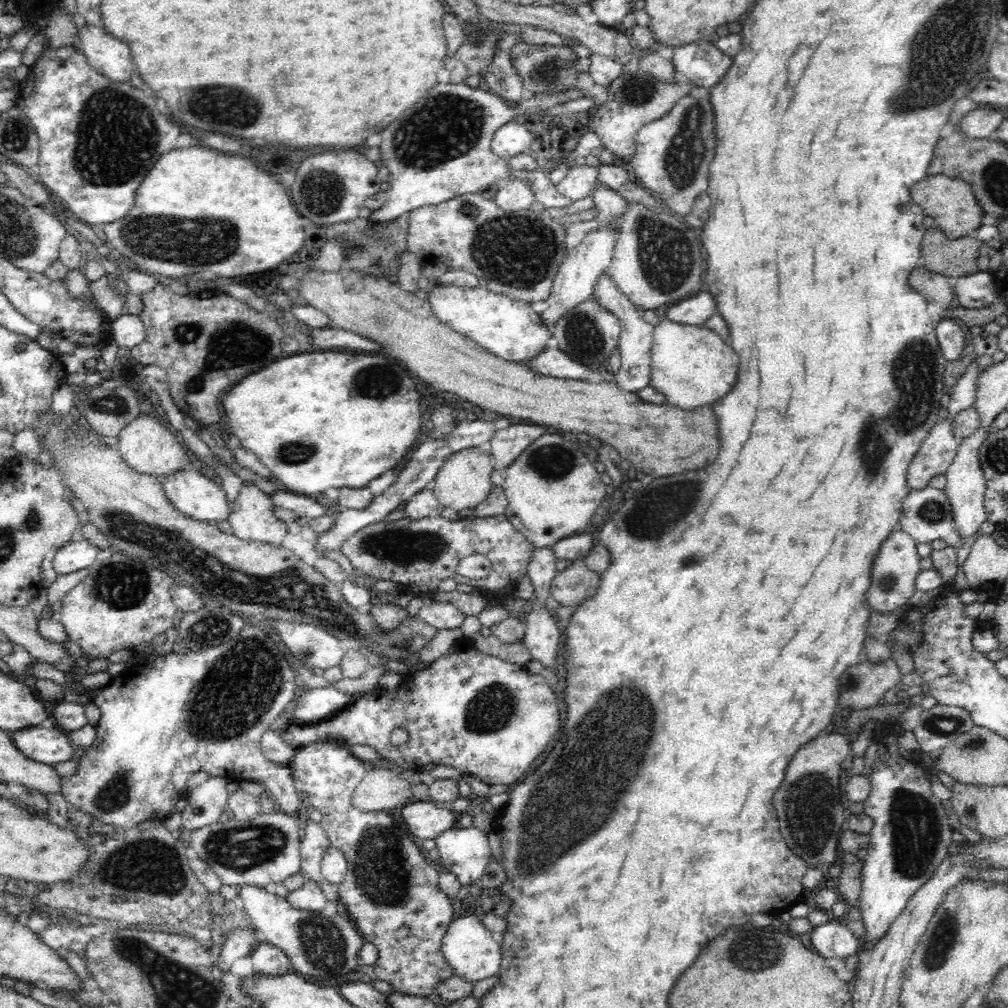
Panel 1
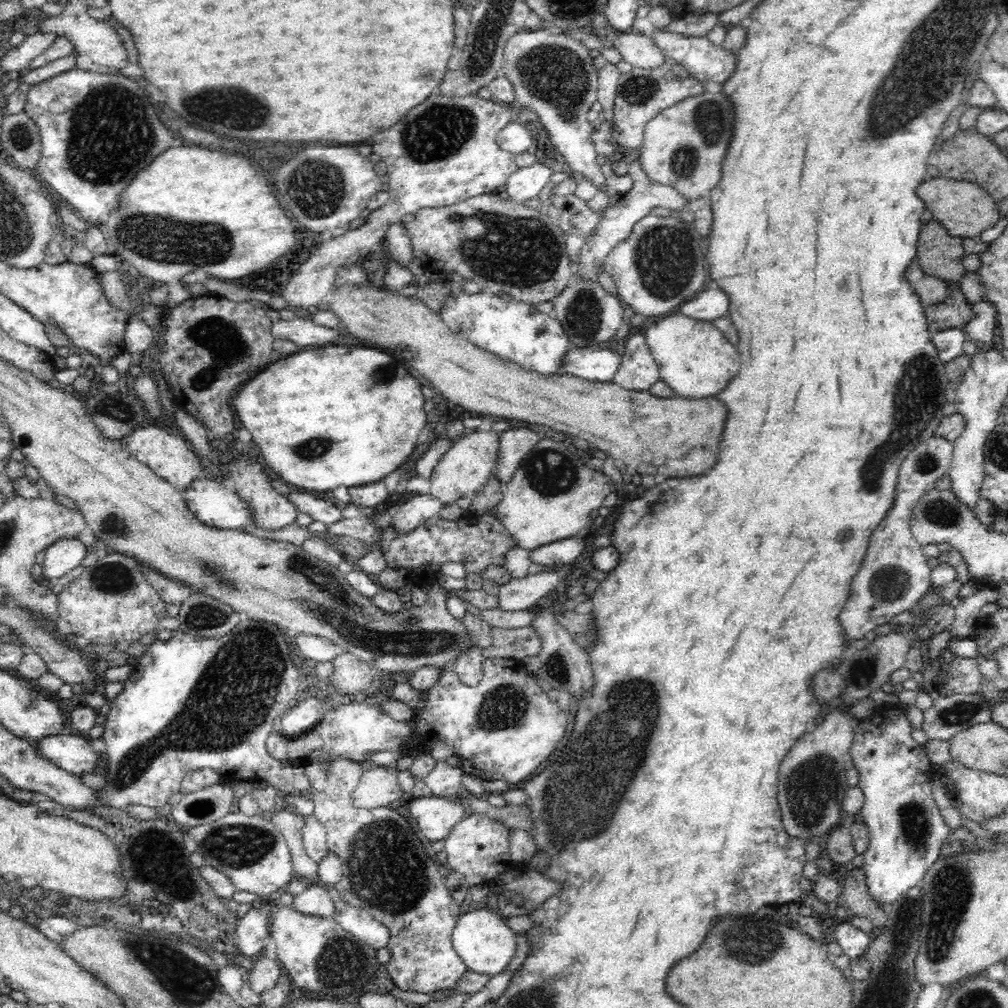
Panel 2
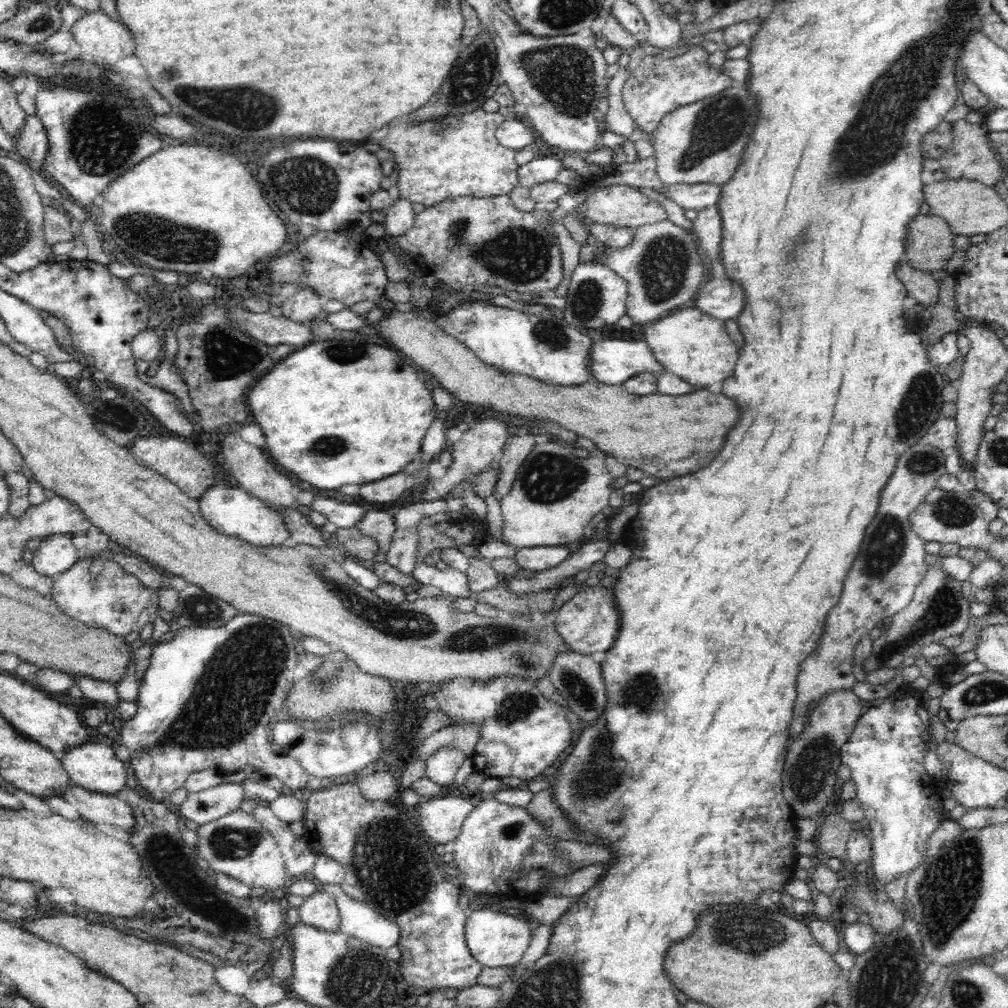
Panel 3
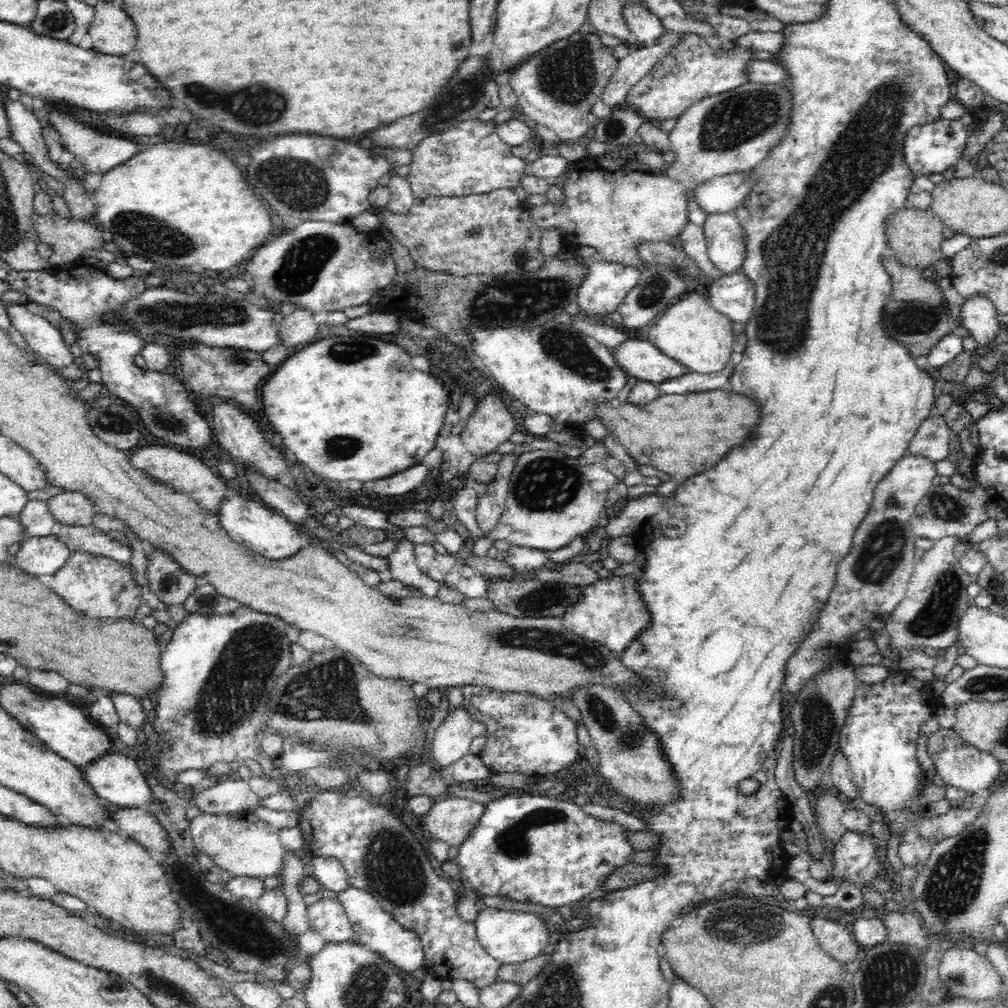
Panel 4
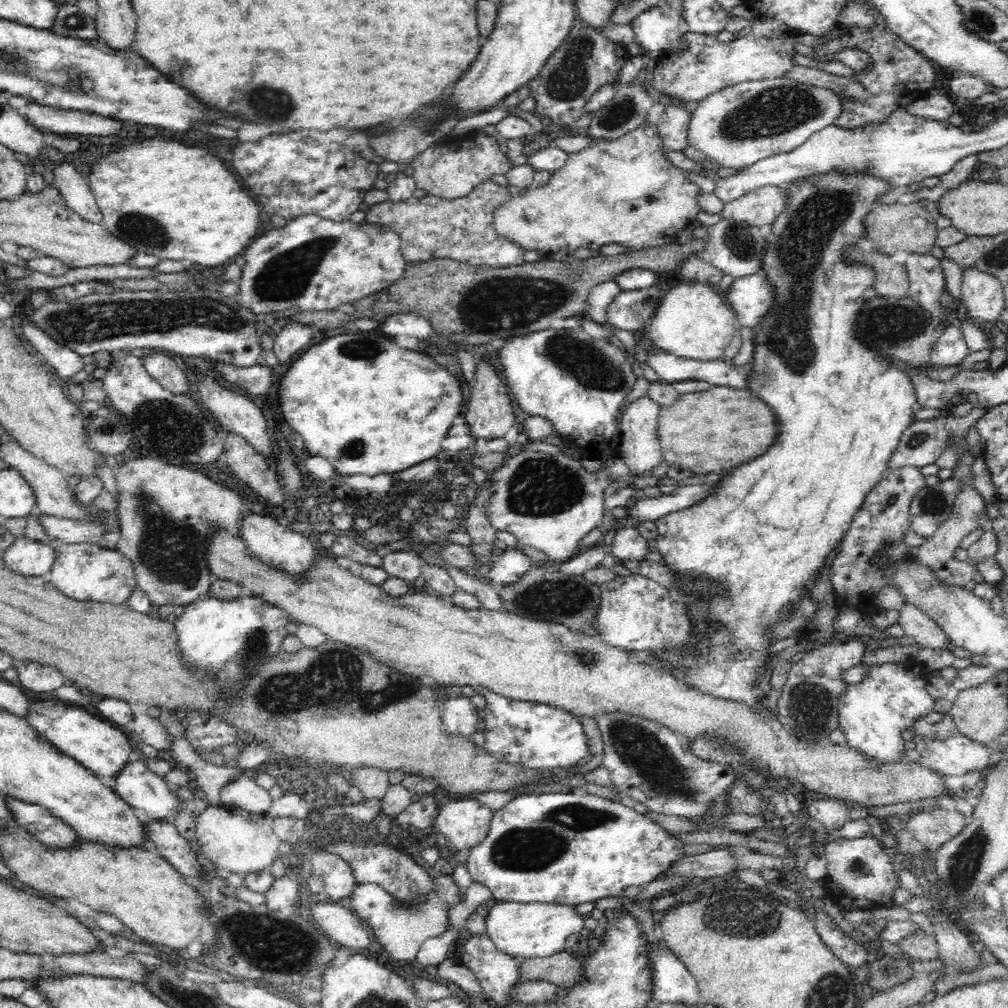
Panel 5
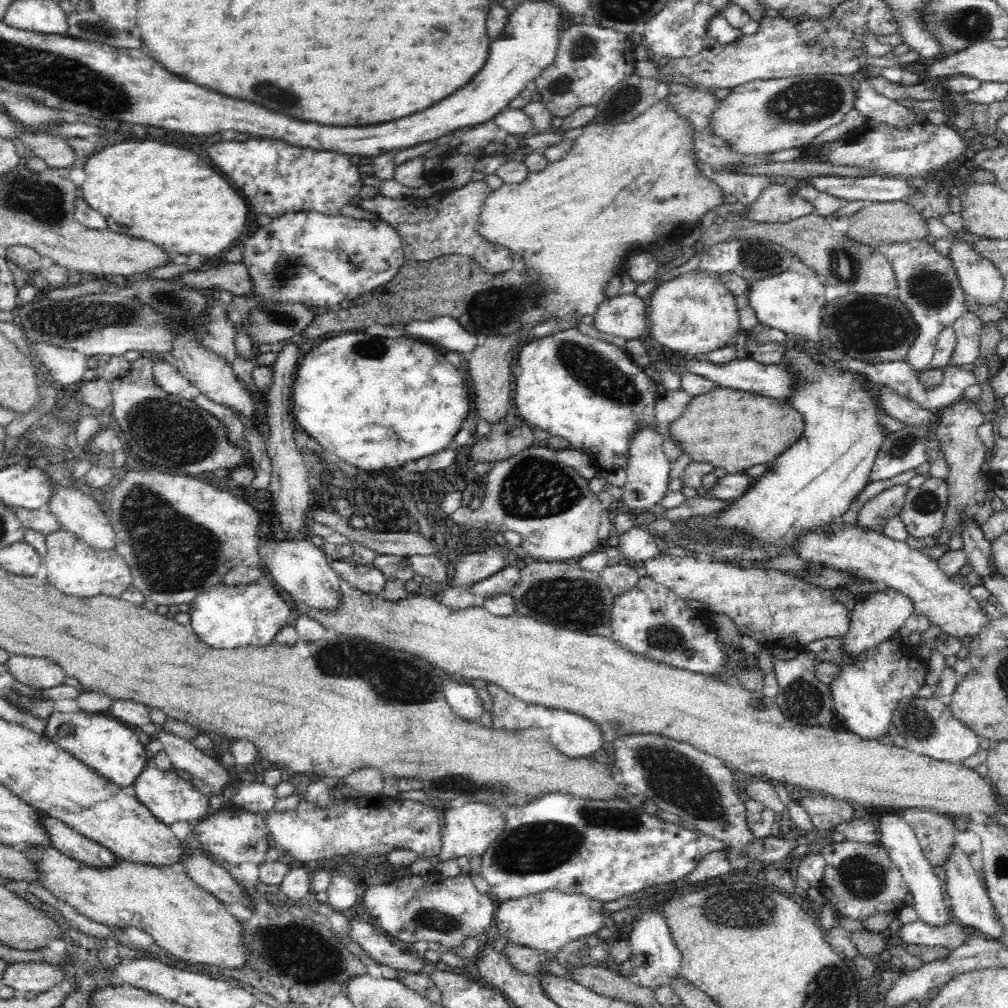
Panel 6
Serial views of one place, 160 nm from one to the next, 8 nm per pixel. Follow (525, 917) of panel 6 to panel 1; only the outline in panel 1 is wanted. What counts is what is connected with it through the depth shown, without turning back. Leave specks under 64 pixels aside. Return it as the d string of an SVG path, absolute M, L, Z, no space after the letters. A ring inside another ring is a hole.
M462 915L451 922L444 935L443 955L454 969L454 975L476 983L477 980L484 980L497 974L503 960L502 938L500 934L486 930L478 916Z

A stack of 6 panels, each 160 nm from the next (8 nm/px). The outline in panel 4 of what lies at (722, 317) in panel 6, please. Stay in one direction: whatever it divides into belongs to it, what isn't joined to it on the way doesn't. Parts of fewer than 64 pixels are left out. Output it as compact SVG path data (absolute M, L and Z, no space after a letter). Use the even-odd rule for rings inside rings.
M692 294L688 300L665 308L657 315L657 320L649 325L648 341L668 358L689 368L689 372L714 374L729 364L735 336L731 318L720 314L700 294Z

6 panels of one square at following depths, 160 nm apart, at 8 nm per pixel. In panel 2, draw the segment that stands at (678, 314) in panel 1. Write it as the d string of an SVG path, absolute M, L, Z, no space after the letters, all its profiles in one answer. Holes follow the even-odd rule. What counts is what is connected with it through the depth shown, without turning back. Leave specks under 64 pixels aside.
M712 285L709 289L700 291L688 302L680 305L677 312L690 315L694 319L713 321L728 315L729 300L724 292Z

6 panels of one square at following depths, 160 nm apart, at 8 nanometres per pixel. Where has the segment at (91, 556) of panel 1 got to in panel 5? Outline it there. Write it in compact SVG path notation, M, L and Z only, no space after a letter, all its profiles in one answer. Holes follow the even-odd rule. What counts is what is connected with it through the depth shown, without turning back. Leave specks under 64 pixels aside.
M26 537L15 538L4 550L5 565L27 577L42 577L53 564L53 545Z

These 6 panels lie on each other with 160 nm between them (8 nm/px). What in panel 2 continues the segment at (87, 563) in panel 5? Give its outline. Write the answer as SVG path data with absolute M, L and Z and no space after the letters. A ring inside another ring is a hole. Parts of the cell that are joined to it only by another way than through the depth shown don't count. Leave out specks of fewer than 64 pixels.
M107 551L91 567L67 584L58 597L59 616L70 623L72 634L97 645L133 643L148 633L154 633L159 620L167 616L167 603L146 577L144 566L119 552Z

